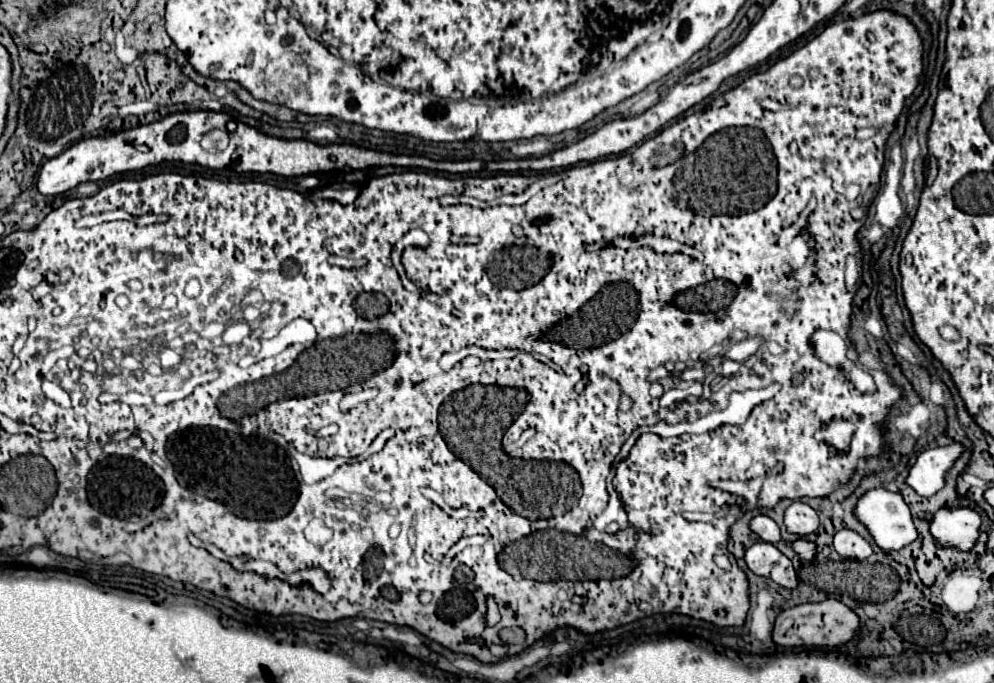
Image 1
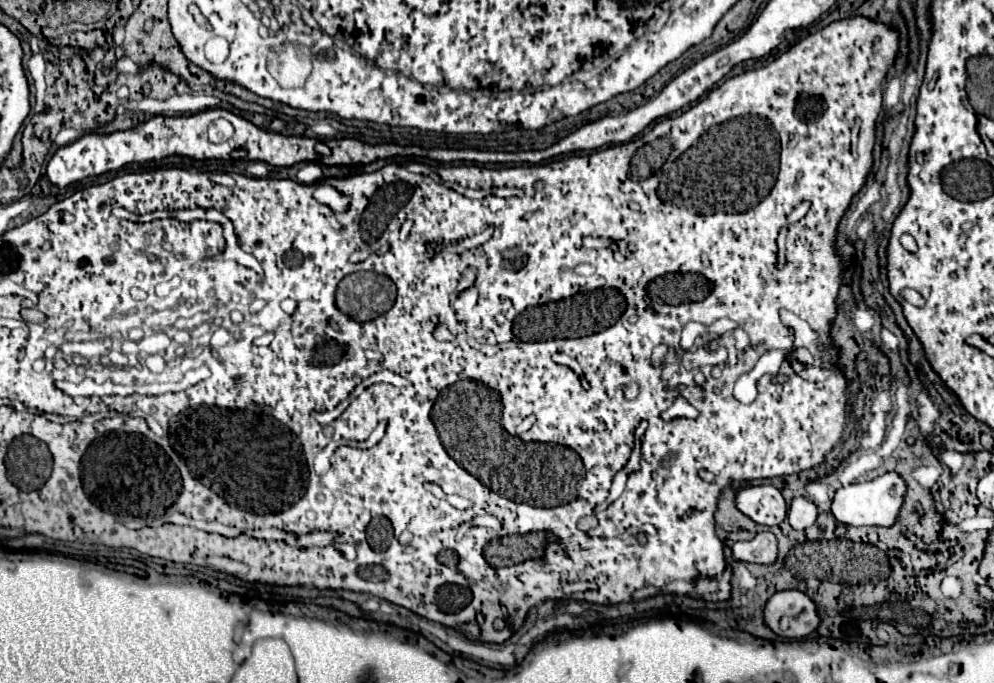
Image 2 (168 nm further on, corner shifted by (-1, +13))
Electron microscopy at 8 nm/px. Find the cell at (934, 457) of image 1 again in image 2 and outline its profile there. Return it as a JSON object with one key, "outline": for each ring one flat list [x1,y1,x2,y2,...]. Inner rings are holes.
{"outline":[[888,472,876,480,850,484,836,490,830,512,844,526,892,526,898,518,904,492,906,492,904,480,896,472]]}

